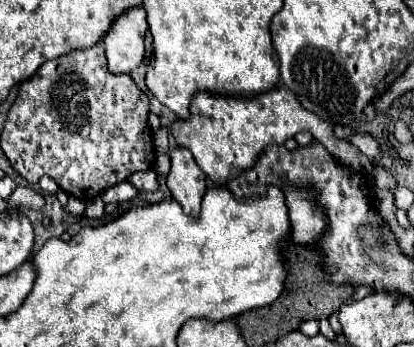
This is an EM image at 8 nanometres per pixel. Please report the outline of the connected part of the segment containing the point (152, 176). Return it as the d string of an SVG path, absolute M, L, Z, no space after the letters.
M153 169L135 173L133 177L129 177L129 183L135 185L139 191L157 191L159 189L159 181L157 181L157 173Z

